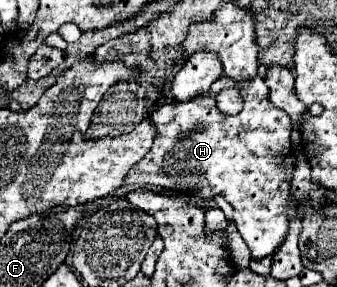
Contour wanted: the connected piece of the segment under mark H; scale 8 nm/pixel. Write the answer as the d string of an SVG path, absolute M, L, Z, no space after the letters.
M259 75L249 81L249 109L245 107L237 115L223 115L215 105L215 97L227 87L235 87L235 81L219 77L207 95L159 107L151 115L155 141L149 153L129 171L125 183L191 193L201 201L223 195L235 209L237 231L251 249L251 257L261 259L273 253L287 237L285 203L297 163L291 147L291 119L267 101L267 85Z

